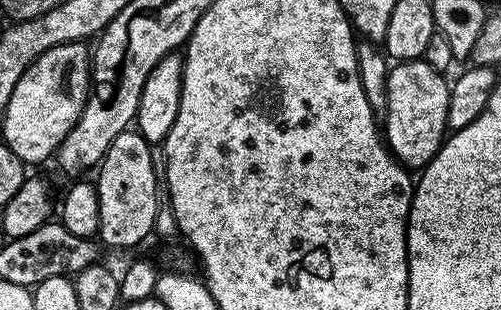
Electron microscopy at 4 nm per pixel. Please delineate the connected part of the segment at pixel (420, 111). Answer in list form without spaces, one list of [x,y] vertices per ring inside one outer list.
[[[423,60],[397,62],[387,80],[387,112],[383,138],[402,167],[423,168],[436,156],[447,137],[447,104],[450,83],[442,71]]]

